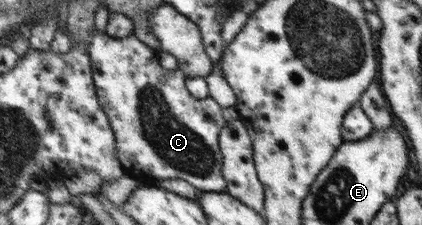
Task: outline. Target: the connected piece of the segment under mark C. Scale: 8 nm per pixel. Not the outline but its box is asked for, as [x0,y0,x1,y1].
[90,28,227,192]

